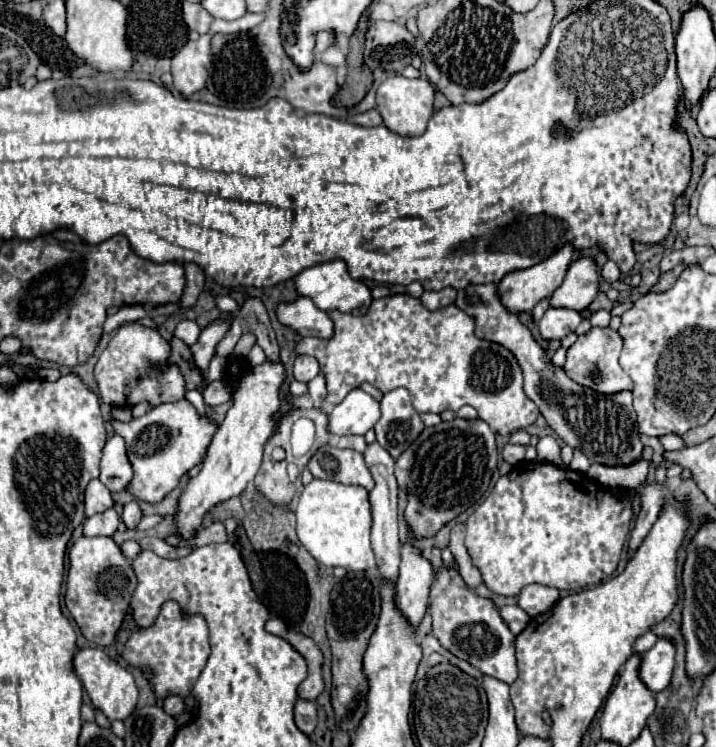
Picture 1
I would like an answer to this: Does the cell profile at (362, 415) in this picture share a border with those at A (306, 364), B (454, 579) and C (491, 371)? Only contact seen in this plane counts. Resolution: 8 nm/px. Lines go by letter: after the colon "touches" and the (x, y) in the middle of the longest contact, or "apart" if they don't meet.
A: apart
B: apart
C: touches (345, 397)

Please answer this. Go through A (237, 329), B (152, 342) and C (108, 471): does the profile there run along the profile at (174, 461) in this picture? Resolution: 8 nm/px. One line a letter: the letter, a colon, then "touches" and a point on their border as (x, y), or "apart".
A: apart
B: touches (167, 403)
C: touches (127, 457)

